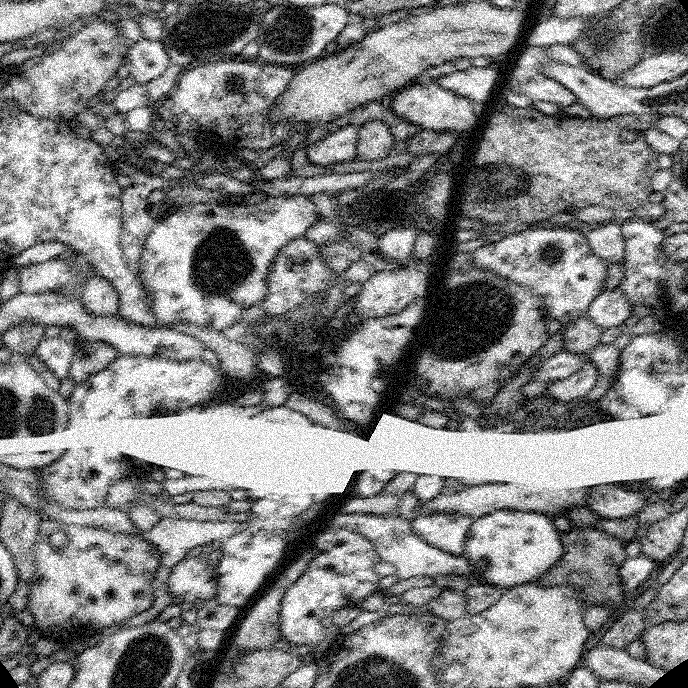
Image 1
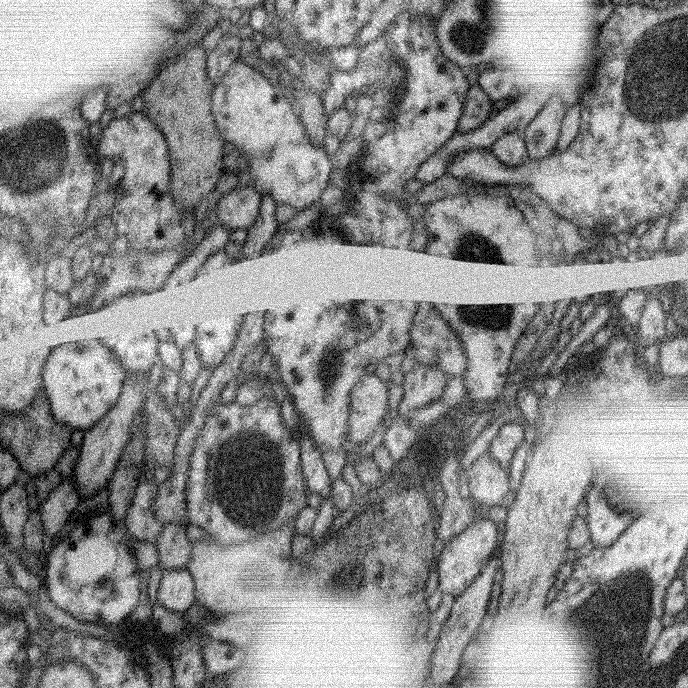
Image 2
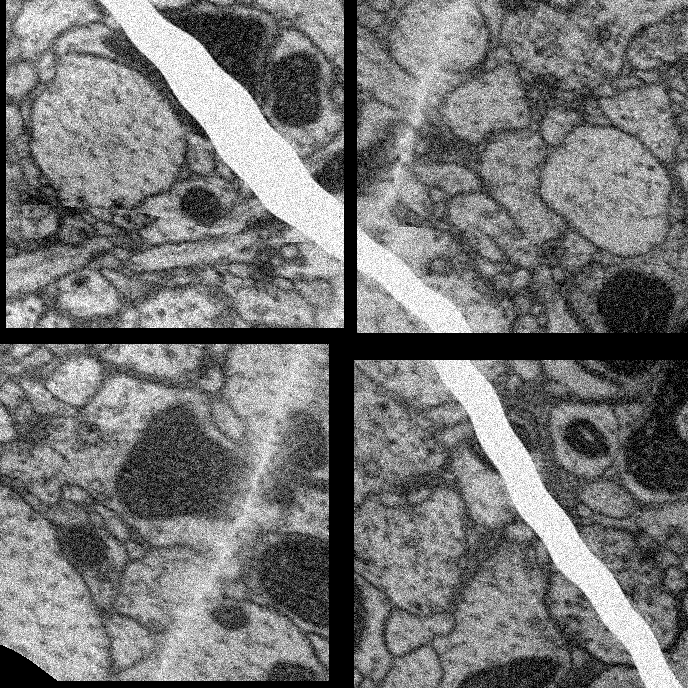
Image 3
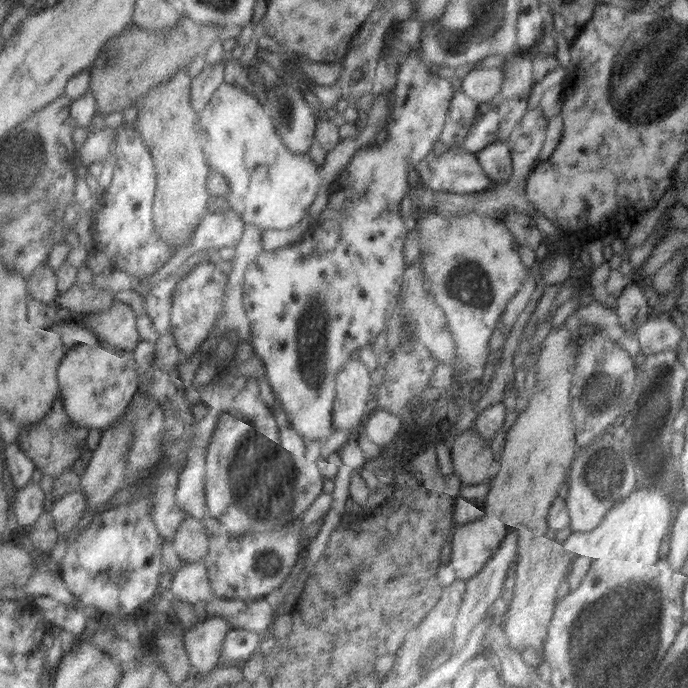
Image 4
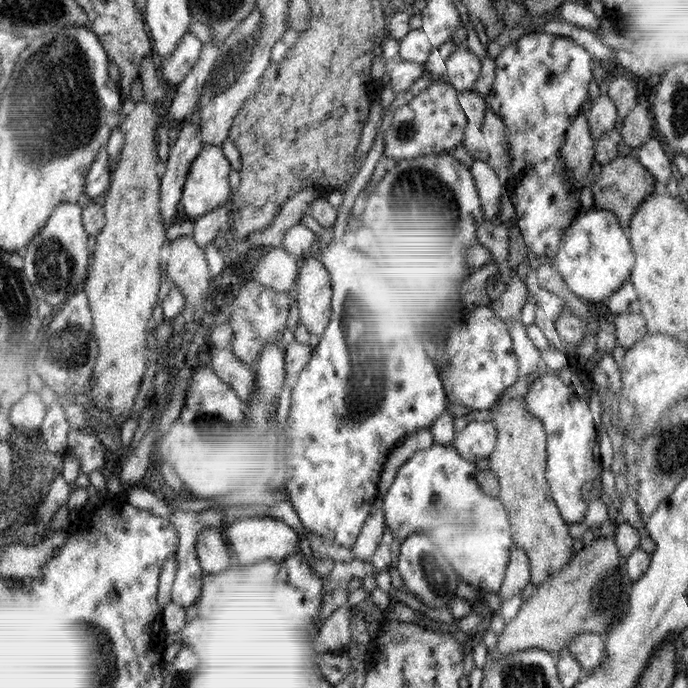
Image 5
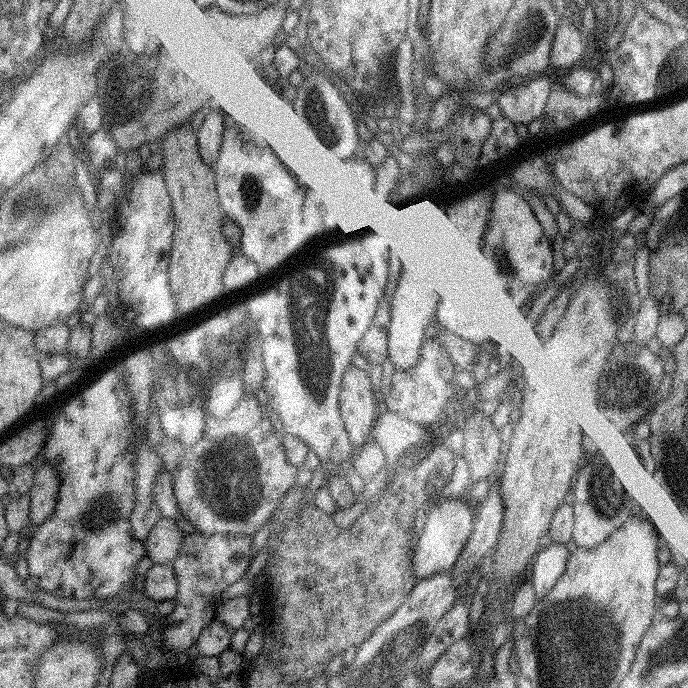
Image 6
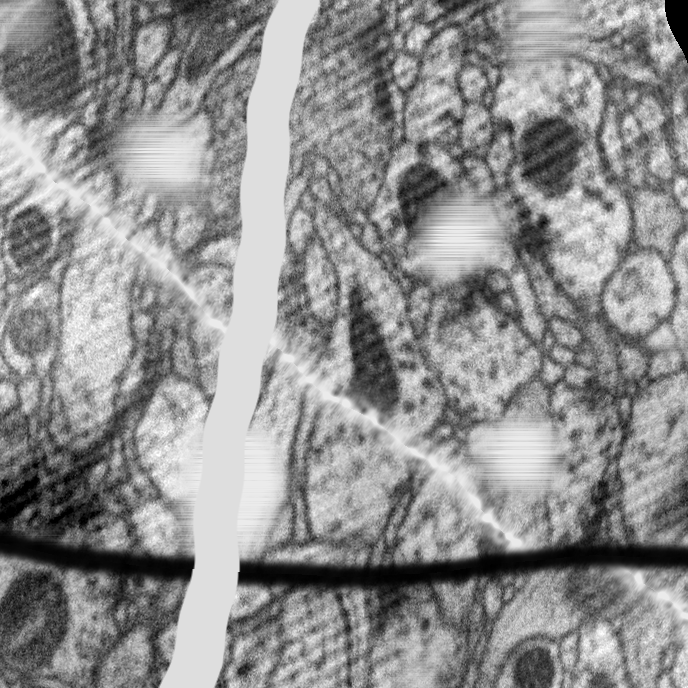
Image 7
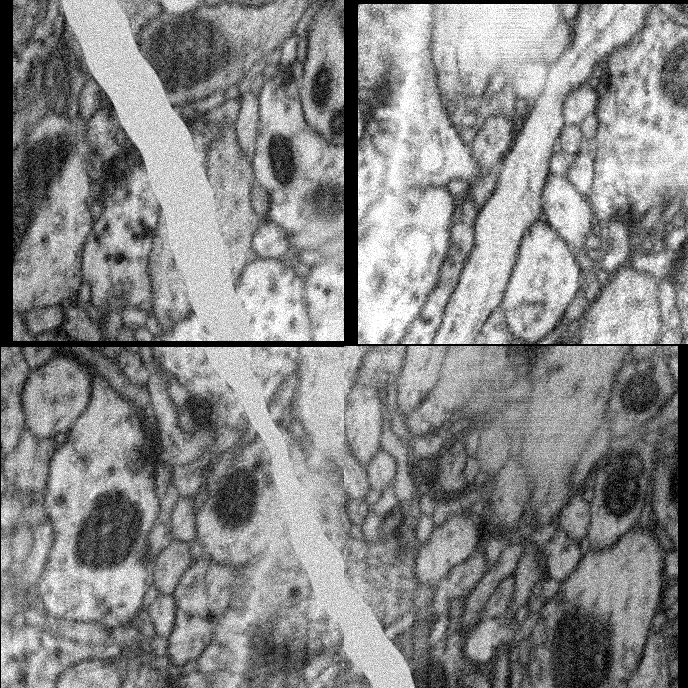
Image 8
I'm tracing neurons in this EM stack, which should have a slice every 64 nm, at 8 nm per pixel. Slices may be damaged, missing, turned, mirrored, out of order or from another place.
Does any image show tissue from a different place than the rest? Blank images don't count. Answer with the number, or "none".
3

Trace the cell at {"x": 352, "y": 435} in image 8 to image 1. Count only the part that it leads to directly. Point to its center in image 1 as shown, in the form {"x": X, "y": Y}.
{"x": 385, "y": 293}

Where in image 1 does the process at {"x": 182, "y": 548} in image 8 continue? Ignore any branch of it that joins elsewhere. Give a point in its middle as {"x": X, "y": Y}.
{"x": 583, "y": 334}

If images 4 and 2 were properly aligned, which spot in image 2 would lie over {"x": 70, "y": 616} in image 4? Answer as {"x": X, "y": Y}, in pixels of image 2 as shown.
{"x": 56, "y": 628}

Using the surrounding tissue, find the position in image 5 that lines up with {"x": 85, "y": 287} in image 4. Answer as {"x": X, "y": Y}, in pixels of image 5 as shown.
{"x": 585, "y": 340}

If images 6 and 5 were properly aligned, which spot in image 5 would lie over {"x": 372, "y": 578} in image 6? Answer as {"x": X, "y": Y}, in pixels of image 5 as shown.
{"x": 271, "y": 130}

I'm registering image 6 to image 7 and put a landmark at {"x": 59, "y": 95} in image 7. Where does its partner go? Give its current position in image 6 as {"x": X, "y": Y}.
{"x": 557, "y": 626}

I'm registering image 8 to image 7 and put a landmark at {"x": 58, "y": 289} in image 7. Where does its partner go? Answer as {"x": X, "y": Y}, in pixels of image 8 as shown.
{"x": 602, "y": 428}

